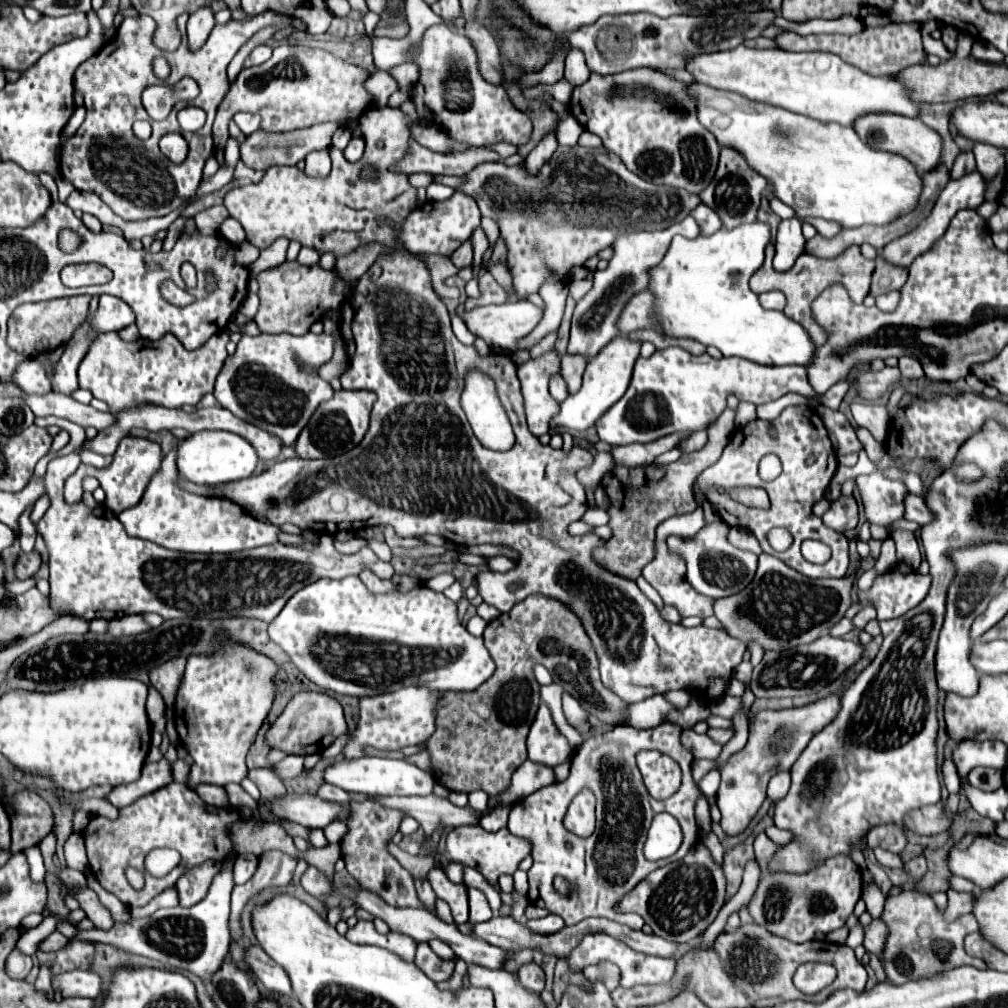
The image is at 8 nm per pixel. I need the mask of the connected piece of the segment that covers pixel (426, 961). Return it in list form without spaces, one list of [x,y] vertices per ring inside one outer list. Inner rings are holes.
[[[418,942],[416,948],[416,958],[414,964],[434,982],[444,982],[450,980],[452,972],[454,972],[454,964],[456,964],[456,956],[452,960],[442,960],[440,956],[436,956],[432,952],[432,948],[428,946],[428,942]]]

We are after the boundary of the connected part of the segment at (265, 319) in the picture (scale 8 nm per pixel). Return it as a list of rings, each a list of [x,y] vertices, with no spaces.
[[[284,262],[270,270],[258,274],[258,296],[260,308],[254,318],[260,332],[276,334],[288,332],[295,336],[302,336],[310,330],[314,322],[318,322],[328,310],[336,310],[342,304],[342,296],[334,294],[334,280],[336,274],[332,270],[322,270],[318,264],[314,266],[300,266],[294,262]]]

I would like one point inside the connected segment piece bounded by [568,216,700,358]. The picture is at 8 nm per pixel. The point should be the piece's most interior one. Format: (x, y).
(594, 322)

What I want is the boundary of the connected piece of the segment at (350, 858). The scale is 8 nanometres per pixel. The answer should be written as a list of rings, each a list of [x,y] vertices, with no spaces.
[[[352,800],[350,802],[350,816],[346,820],[348,832],[340,840],[342,860],[346,862],[346,870],[358,882],[358,886],[384,898],[386,904],[422,908],[422,902],[416,896],[410,872],[404,870],[400,866],[400,862],[388,852],[388,842],[398,832],[402,816],[404,816],[402,812],[392,810],[392,808],[384,808],[374,800]]]

